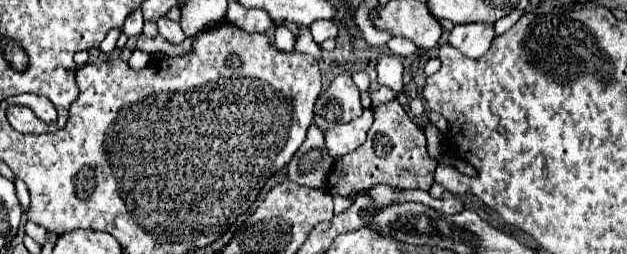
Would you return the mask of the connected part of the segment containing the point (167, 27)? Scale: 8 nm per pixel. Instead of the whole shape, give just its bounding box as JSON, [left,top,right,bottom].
[157,18,185,44]

